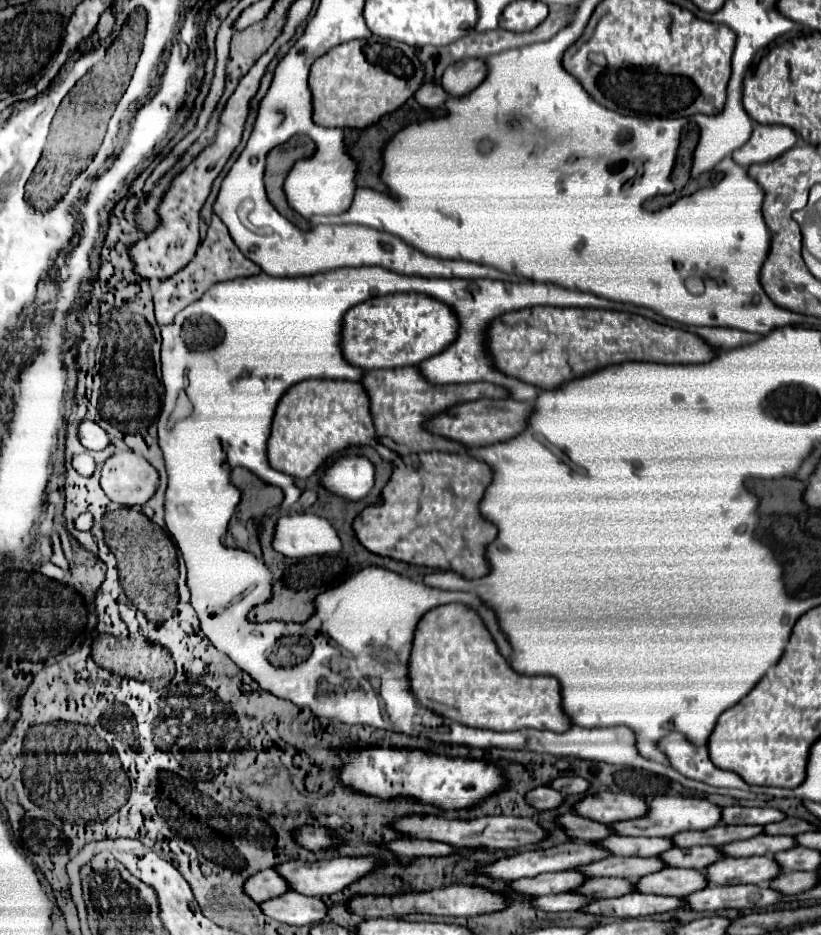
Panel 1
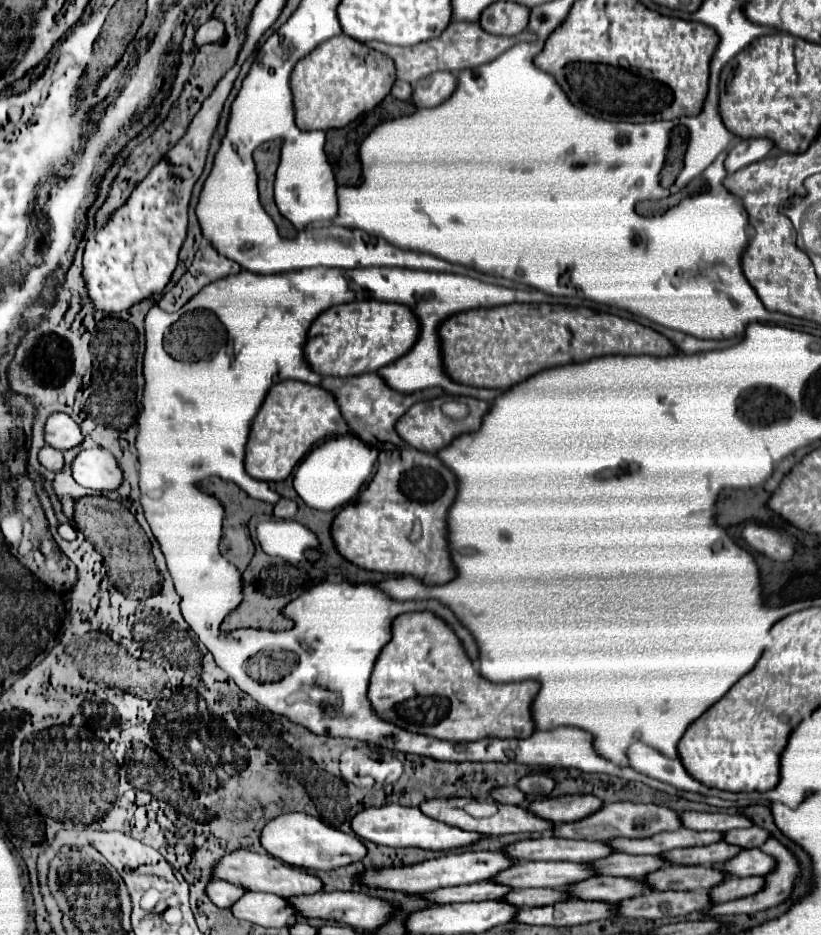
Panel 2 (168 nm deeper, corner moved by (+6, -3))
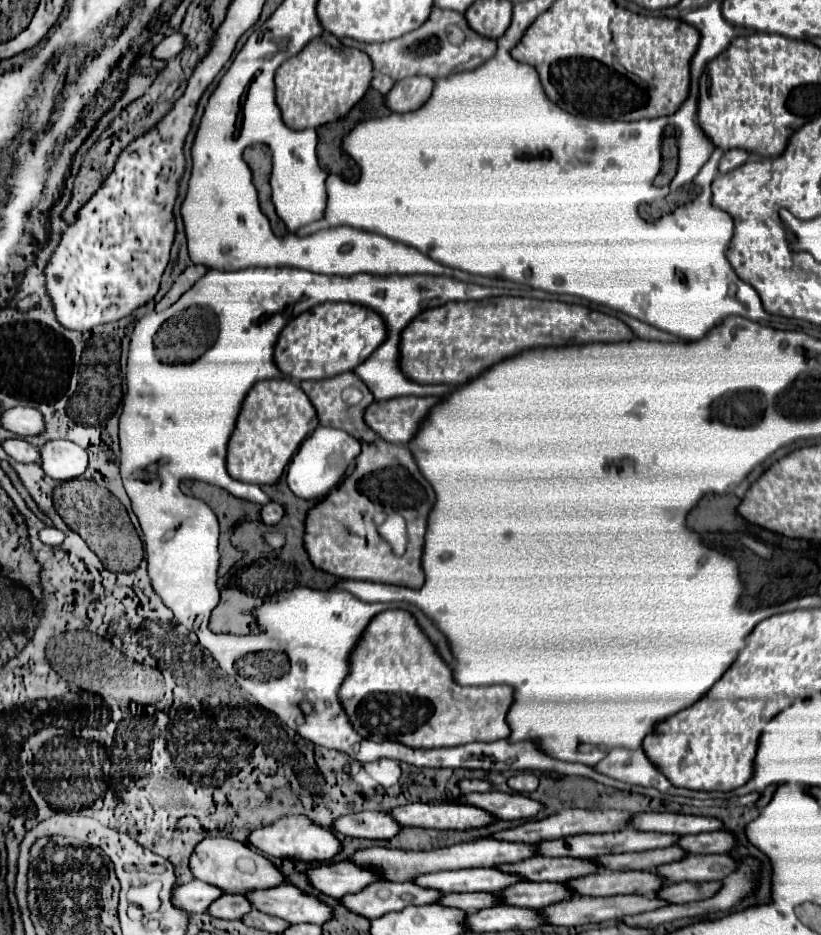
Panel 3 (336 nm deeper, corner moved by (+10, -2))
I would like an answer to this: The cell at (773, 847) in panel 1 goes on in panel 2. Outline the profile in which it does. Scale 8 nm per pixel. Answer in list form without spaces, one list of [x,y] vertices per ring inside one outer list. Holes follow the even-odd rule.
[[[714,843],[714,845],[704,845],[704,847],[688,847],[688,849],[670,849],[670,853],[660,853],[670,861],[670,865],[714,865],[714,863],[724,863],[732,859],[736,853],[742,849],[726,843]]]

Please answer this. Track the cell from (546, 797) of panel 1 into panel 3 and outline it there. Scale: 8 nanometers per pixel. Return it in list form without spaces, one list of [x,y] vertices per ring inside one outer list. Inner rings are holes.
[[[462,780],[460,782],[460,790],[464,794],[470,794],[470,792],[490,792],[492,786],[484,780]]]

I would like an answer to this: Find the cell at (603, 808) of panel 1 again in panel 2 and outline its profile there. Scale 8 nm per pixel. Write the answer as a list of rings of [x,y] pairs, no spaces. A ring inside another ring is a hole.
[[[564,795],[564,797],[530,801],[526,805],[530,813],[534,813],[536,817],[544,817],[546,821],[552,821],[552,823],[578,821],[600,807],[602,807],[602,801],[592,795]]]

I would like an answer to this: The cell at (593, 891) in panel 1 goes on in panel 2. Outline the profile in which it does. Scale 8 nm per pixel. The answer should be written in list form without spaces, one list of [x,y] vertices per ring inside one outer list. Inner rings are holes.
[[[512,889],[506,895],[506,901],[518,907],[540,907],[540,905],[552,905],[556,901],[566,901],[566,897],[568,895],[558,889]]]

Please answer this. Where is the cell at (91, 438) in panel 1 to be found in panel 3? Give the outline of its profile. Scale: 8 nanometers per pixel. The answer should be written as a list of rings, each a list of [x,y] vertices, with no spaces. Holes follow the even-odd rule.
[[[18,406],[18,408],[4,412],[2,426],[6,430],[14,432],[16,436],[36,436],[46,430],[46,420],[44,420],[42,412],[36,408]]]

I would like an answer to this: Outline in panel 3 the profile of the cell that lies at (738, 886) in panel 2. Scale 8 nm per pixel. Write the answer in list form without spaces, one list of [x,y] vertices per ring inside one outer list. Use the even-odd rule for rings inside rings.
[[[680,882],[666,884],[658,896],[670,900],[672,904],[684,904],[694,900],[708,900],[722,888],[722,882]]]

